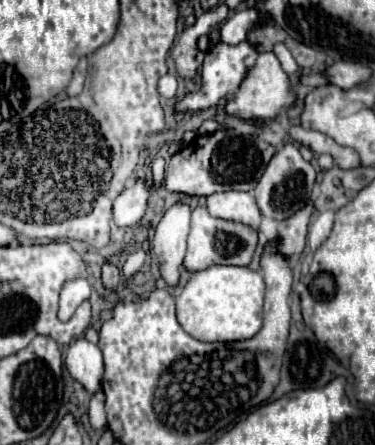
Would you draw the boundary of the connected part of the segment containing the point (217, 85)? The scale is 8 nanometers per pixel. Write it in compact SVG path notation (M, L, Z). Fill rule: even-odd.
M242 41L238 45L218 43L218 45L210 47L210 51L206 53L206 65L202 67L202 87L200 87L200 91L188 93L182 101L176 103L176 109L178 111L190 111L190 109L200 111L200 109L206 109L206 107L214 107L224 97L232 97L238 91L238 85L246 79L246 73L254 67L256 57L258 57L258 51L246 41Z

